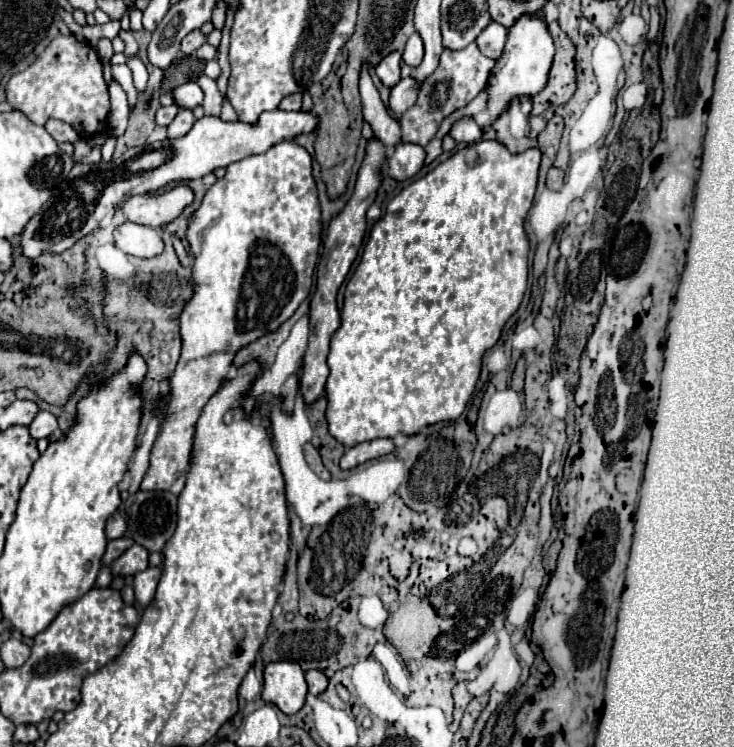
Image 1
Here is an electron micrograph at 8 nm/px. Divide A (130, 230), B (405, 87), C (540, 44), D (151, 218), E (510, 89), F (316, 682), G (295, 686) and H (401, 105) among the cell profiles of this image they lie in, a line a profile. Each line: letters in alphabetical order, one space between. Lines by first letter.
A
B H
C E
D
F
G

